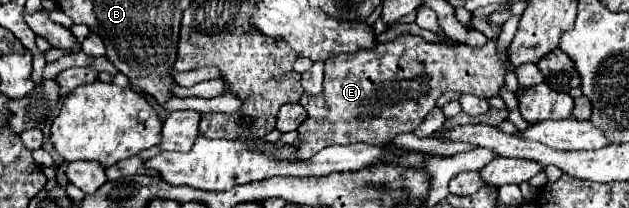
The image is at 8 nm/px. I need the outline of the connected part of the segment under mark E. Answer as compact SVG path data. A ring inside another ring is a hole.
M399 35L371 49L327 59L323 91L319 95L303 93L299 99L309 117L299 125L303 143L299 145L297 157L311 159L313 153L325 147L359 141L387 145L397 133L417 129L445 91L471 93L483 99L497 97L511 65L507 61L509 47L499 53L497 41L497 37L489 39L483 47L465 43L435 45L419 35Z

